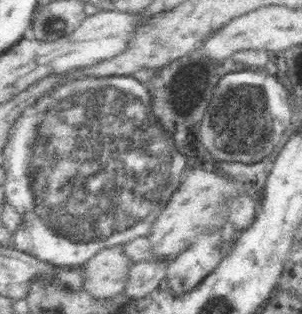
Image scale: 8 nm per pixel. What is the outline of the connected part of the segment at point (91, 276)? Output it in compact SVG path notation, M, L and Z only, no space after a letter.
M122 244L108 246L97 252L78 266L80 273L83 274L83 292L92 298L110 298L110 296L119 295L123 291L128 281L128 264L132 260L124 254L124 247Z

